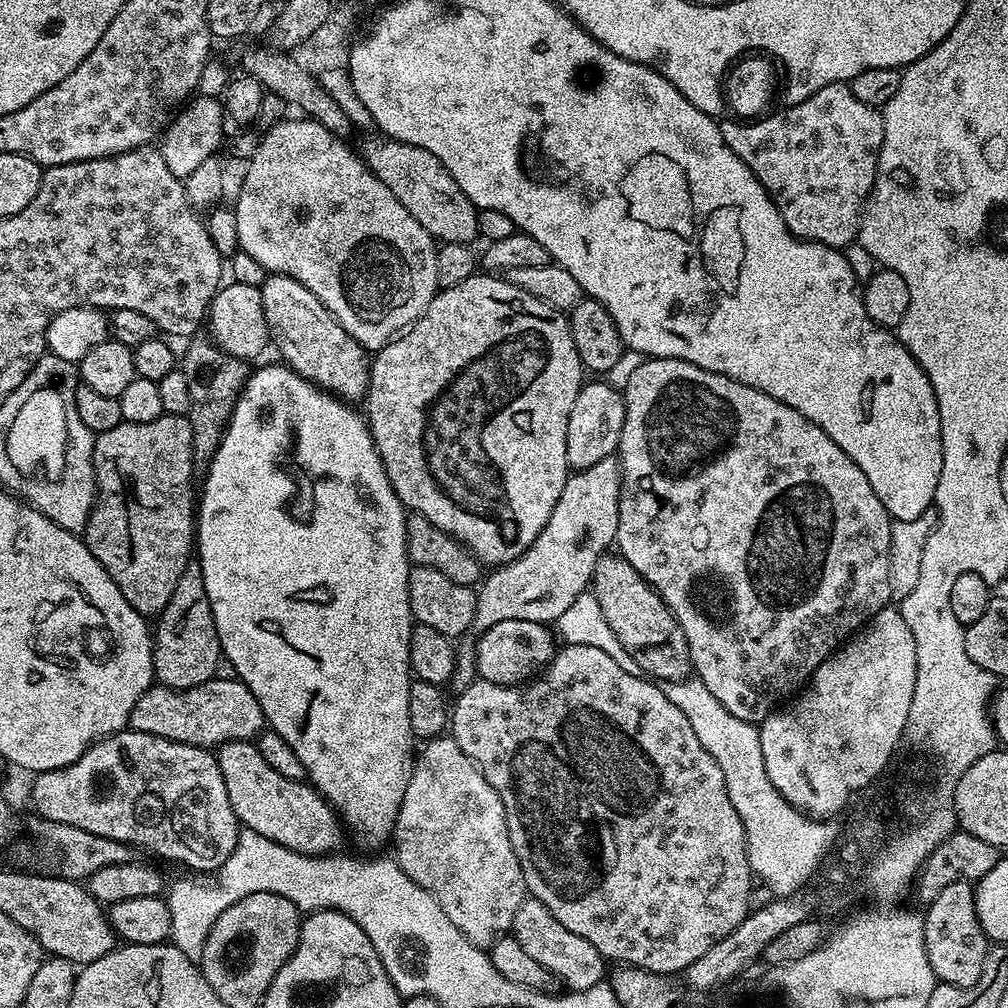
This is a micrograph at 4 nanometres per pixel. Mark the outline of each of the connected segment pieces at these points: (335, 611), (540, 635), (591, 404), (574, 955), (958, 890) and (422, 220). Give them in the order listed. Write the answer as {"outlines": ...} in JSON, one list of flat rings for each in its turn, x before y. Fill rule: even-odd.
{"outlines":[[[283,362,268,364,249,375,233,407,228,427,221,444,206,465,204,493,198,496,198,511,194,516,194,548,206,586,206,598,213,611,214,626,221,642,223,659,234,666,236,675,258,698,267,727,282,734,286,743,298,754,311,784,336,810,345,829,356,835,364,848,380,848,389,843,396,830,398,810,402,798,406,798,406,786,410,786,410,774,414,763,414,737,410,730,410,634,412,611,408,589,410,561,406,550,406,509,394,494,390,478,382,466,382,458,372,441,372,431,365,417,355,412,351,403,333,396,306,378,298,375]],[[507,619,506,622,498,622,498,626,490,626,490,630,479,633,477,640,480,641,474,644,479,679,505,686,519,686,531,681,548,667,558,651,557,641,554,636,552,641,551,635,549,625,533,620]],[[606,382,585,383,578,398,574,398,574,410,570,410,570,422,566,426,566,458,569,469,579,470,602,462,620,447,622,422,626,416,621,389,611,388]],[[526,898,522,906,518,906,518,914,514,914,510,932,516,937,518,946,522,946,522,950,526,950,526,954,530,954,530,958,534,958,538,966,552,973,559,983,561,980,565,989,585,992,590,990,590,986,605,979,604,957,598,954,598,950,594,950,594,946,590,946,590,942,586,942,586,938,566,930,566,926,562,926,562,922,558,922,558,918,554,918,554,914,550,914,550,910,542,906,542,902]],[[954,882,927,905,924,917,924,945,926,958,934,970,937,981,954,986,974,986,982,978,982,966,988,956,990,941,982,930,976,913,973,885,969,882]],[[379,138,368,140,364,144,362,159,364,164,386,186,390,186,390,194,414,214,414,218,423,226,433,240,437,242,471,245,478,236,477,207,462,194,458,182,450,178,448,171,430,154,430,150,422,150,418,146,410,146,401,140]]]}

